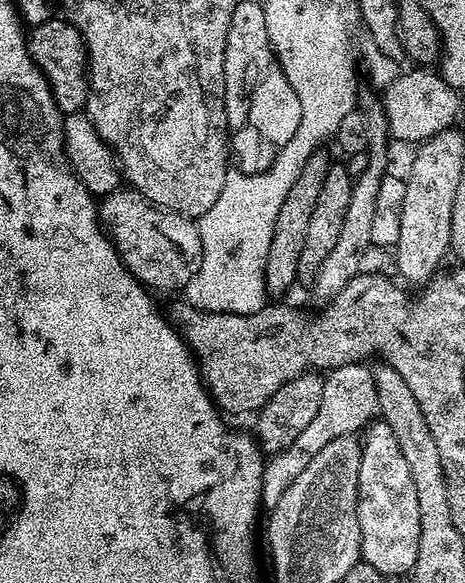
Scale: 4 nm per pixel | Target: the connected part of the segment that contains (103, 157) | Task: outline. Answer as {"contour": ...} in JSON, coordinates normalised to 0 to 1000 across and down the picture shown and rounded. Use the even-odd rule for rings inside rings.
{"contour":[[[118,27],[103,38],[86,38],[62,50],[56,82],[65,89],[69,106],[77,106],[82,118],[99,129],[125,187],[138,196],[170,192],[168,206],[144,204],[140,208],[142,268],[151,274],[151,288],[204,338],[219,340],[243,331],[262,316],[260,290],[252,269],[215,237],[194,199],[176,192],[185,182],[185,166],[196,163],[189,129],[191,96],[185,89],[178,62],[159,41],[135,29]]]}

